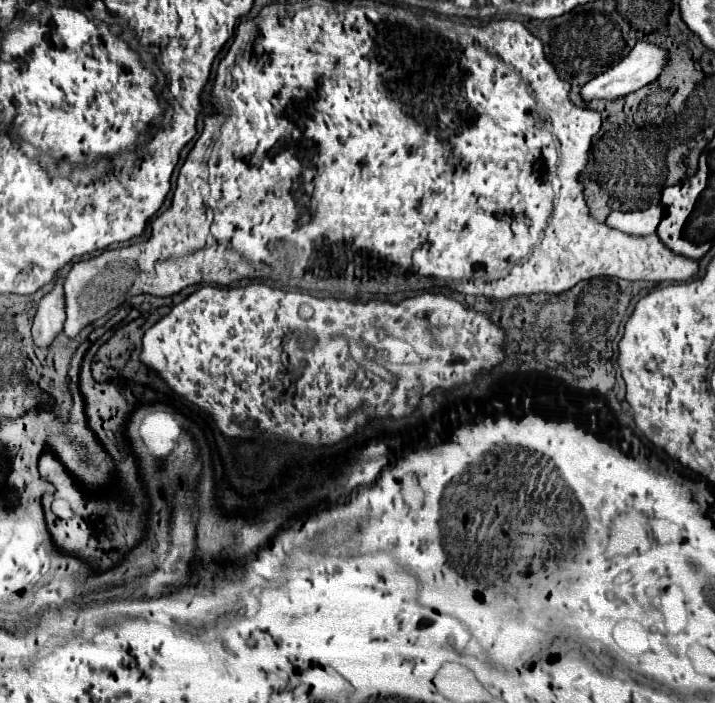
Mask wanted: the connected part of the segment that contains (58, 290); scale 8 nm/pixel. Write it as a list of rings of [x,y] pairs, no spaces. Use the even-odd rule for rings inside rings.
[[[57,276],[55,288],[45,294],[37,304],[37,314],[33,322],[33,340],[37,346],[49,346],[51,340],[63,330],[65,322],[65,292],[63,276]]]

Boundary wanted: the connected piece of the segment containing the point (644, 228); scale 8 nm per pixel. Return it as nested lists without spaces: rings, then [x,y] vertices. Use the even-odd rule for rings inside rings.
[[[649,206],[637,212],[611,212],[607,224],[633,236],[649,236],[661,222],[661,206]]]

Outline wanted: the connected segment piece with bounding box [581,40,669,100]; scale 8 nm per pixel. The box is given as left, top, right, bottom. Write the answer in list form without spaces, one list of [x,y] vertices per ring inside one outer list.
[[[639,40],[633,50],[629,52],[629,56],[625,56],[625,60],[621,60],[617,66],[609,68],[609,72],[603,72],[601,76],[593,78],[591,82],[587,82],[581,90],[583,98],[585,100],[593,100],[593,98],[617,98],[617,96],[625,96],[625,94],[631,94],[635,92],[637,88],[643,88],[647,86],[649,82],[657,80],[657,76],[663,72],[665,64],[669,62],[669,50],[665,48],[659,48],[657,44],[653,42],[645,42],[645,40]]]

